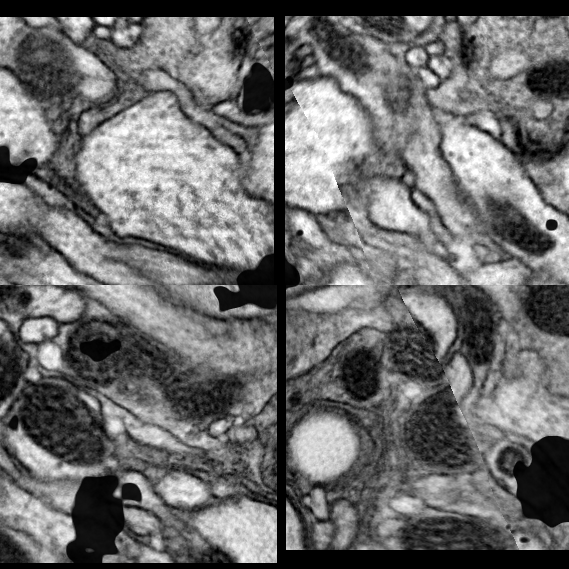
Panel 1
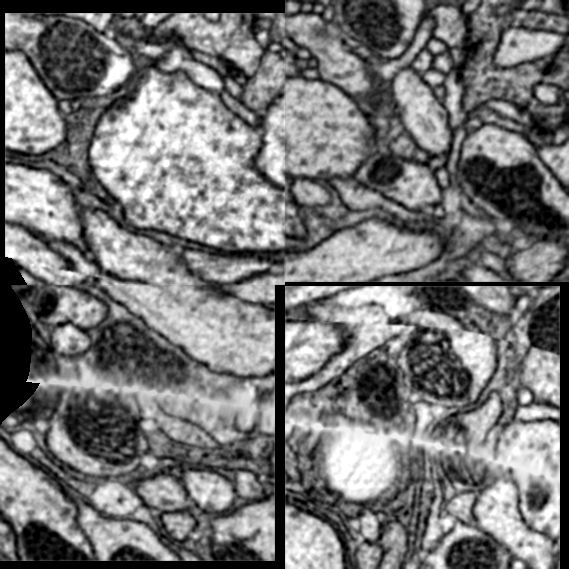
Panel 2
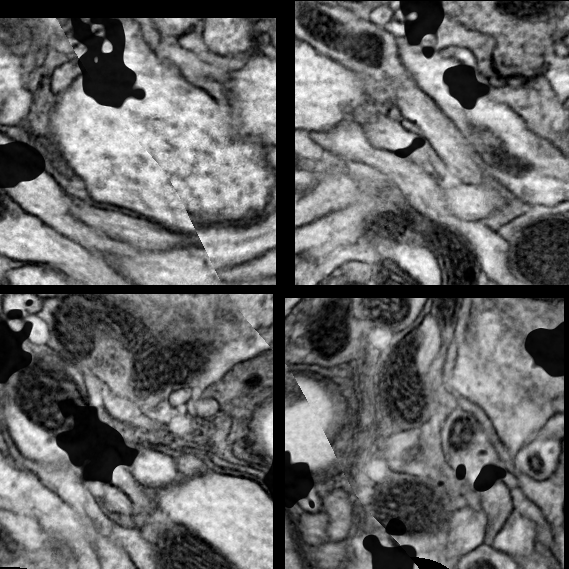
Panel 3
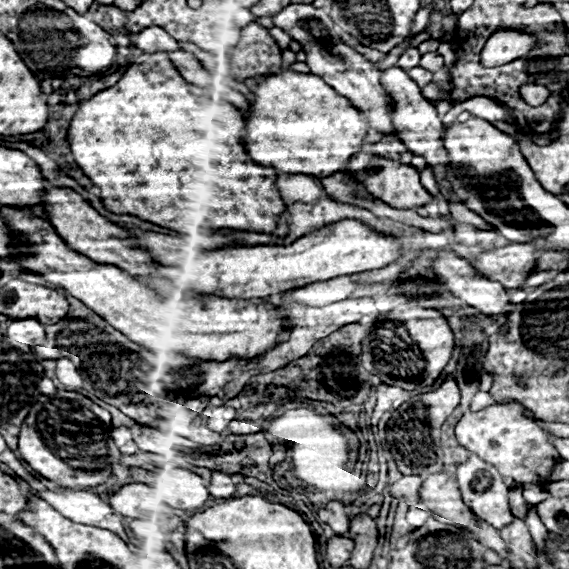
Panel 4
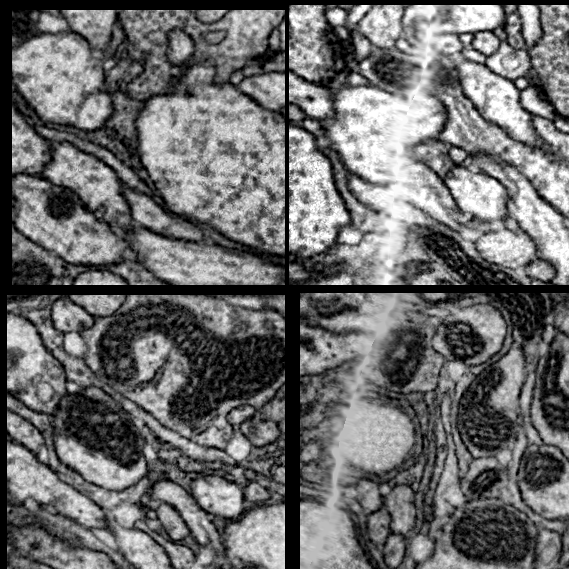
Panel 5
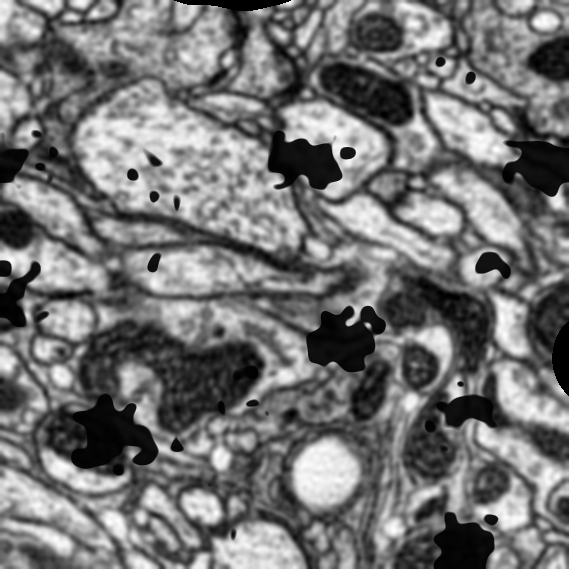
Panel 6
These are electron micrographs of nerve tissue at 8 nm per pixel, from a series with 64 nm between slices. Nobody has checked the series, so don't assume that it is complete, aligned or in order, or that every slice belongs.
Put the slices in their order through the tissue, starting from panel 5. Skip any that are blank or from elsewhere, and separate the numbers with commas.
5, 6, 3, 1, 4, 2

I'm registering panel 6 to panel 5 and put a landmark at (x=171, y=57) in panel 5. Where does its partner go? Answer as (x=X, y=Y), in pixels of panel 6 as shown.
(x=107, y=81)

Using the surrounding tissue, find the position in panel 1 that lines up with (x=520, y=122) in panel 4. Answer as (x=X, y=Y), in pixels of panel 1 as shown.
(x=523, y=136)

